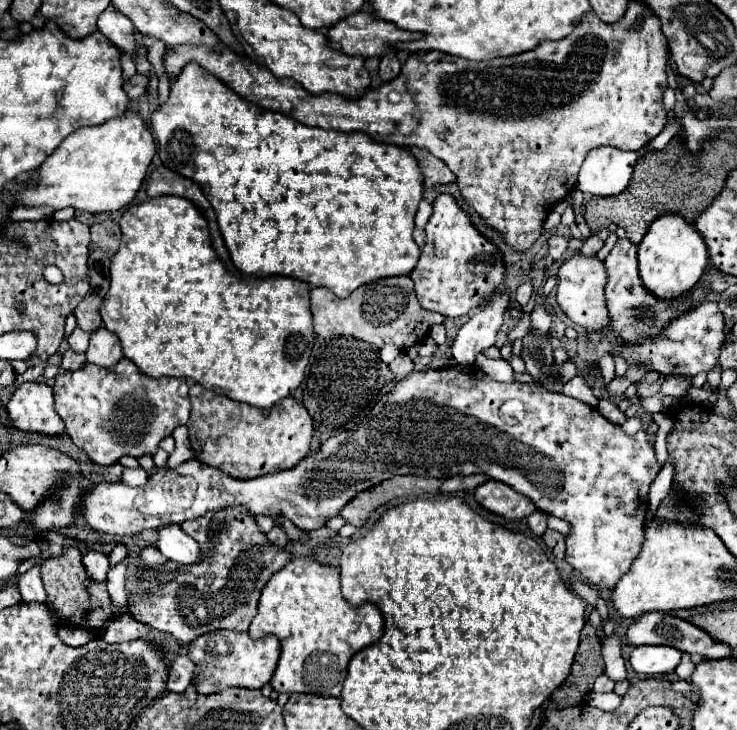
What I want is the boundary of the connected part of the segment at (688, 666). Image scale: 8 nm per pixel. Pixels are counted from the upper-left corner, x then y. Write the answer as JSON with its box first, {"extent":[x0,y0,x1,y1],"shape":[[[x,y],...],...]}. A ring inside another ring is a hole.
{"extent":[676,653,696,681],"shape":[[[684,653],[684,659],[680,661],[680,665],[676,667],[676,675],[680,677],[680,679],[684,679],[684,681],[690,681],[690,677],[692,677],[692,673],[694,673],[694,669],[696,669],[696,665],[688,659],[688,655]]]}

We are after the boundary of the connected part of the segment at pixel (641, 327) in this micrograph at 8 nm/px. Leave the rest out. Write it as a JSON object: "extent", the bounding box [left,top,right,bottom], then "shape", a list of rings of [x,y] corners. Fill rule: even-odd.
{"extent":[604,239,712,345],"shape":[[[618,239],[614,249],[610,251],[610,255],[604,261],[606,265],[606,275],[608,275],[608,283],[606,283],[606,305],[608,305],[608,317],[610,317],[610,325],[608,331],[614,333],[618,339],[622,339],[622,343],[626,345],[636,345],[636,343],[644,343],[646,339],[654,339],[656,335],[660,335],[660,331],[664,331],[676,317],[684,315],[686,309],[690,305],[696,305],[700,301],[700,297],[706,297],[712,289],[710,287],[696,287],[690,291],[690,297],[684,299],[658,299],[654,293],[650,293],[642,279],[640,279],[640,269],[638,269],[638,247],[628,241],[628,239]]]}

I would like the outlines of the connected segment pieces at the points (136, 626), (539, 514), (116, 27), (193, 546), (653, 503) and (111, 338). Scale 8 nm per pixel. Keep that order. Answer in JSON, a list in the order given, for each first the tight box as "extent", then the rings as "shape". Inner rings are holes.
[{"extent":[102,613,150,643],"shape":[[[124,613],[124,615],[118,615],[116,619],[112,619],[112,623],[108,623],[108,627],[104,627],[102,639],[108,643],[120,643],[120,641],[148,637],[148,633],[150,633],[148,625],[132,619],[132,615]]]},{"extent":[528,511,548,535],"shape":[[[534,511],[528,517],[528,525],[536,535],[542,535],[546,531],[546,523],[548,523],[548,515],[544,511]]]},{"extent":[98,7,136,57],"shape":[[[108,7],[98,19],[98,31],[104,33],[122,53],[128,57],[136,57],[136,39],[134,39],[134,25],[126,15],[122,15],[116,7]]]},{"extent":[156,525,200,563],"shape":[[[162,525],[158,531],[158,539],[156,545],[160,549],[160,553],[164,557],[168,557],[170,561],[176,563],[196,563],[198,555],[200,555],[200,547],[196,541],[192,541],[182,529],[180,525]]]},{"extent":[648,457,674,513],"shape":[[[668,457],[668,461],[664,463],[664,467],[660,469],[660,473],[656,475],[656,479],[654,479],[652,487],[650,487],[650,495],[648,495],[648,499],[650,499],[650,513],[654,513],[658,503],[668,495],[670,485],[672,485],[672,477],[674,477],[674,463]]]},{"extent":[86,327,124,367],"shape":[[[100,327],[100,329],[96,329],[96,331],[90,335],[90,347],[88,347],[88,351],[86,351],[88,363],[96,363],[96,365],[100,365],[100,367],[112,367],[112,365],[116,365],[122,357],[124,357],[124,355],[122,355],[120,339],[118,339],[112,331]]]}]

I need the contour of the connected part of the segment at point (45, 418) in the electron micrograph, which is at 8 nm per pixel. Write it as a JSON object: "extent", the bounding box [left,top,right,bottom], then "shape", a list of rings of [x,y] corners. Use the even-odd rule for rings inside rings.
{"extent":[8,381,64,435],"shape":[[[26,381],[12,393],[8,413],[12,423],[22,431],[46,435],[64,433],[64,421],[54,409],[54,393],[48,383]]]}

